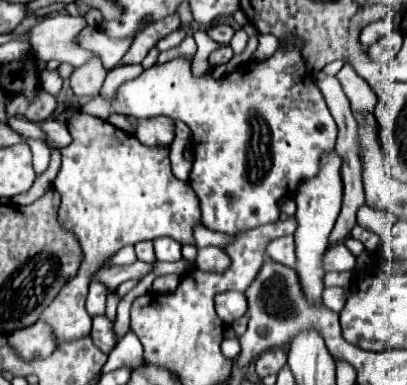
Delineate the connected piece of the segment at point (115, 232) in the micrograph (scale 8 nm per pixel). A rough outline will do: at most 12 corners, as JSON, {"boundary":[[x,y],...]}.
{"boundary":[[66,121],[58,219],[84,251],[38,321],[90,335],[90,275],[124,245],[194,245],[198,197],[108,121]]}

